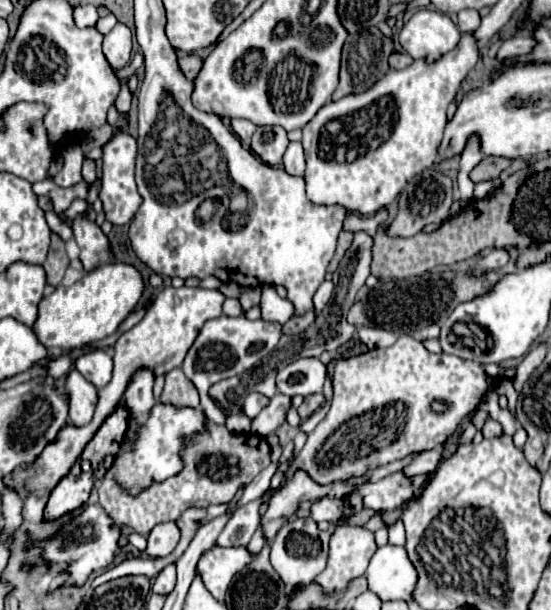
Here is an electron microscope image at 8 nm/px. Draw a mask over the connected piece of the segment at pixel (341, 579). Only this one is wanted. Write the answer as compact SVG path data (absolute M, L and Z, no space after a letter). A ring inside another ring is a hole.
M339 526L331 536L327 568L315 578L327 592L347 586L355 576L365 574L371 556L377 552L373 532L361 526Z

